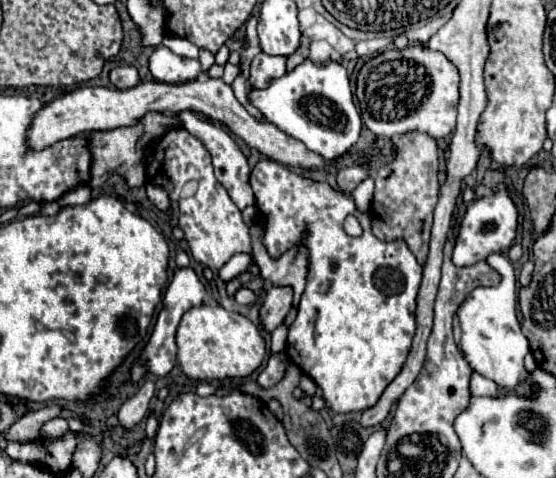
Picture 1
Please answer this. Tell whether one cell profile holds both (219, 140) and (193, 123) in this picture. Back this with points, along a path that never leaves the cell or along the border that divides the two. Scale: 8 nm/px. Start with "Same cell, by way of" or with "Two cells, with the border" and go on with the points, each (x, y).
Same cell, by way of (218, 138)

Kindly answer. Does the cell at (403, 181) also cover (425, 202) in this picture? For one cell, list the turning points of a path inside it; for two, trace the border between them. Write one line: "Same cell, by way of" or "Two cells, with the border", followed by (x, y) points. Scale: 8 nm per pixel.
Same cell, by way of (416, 199)

